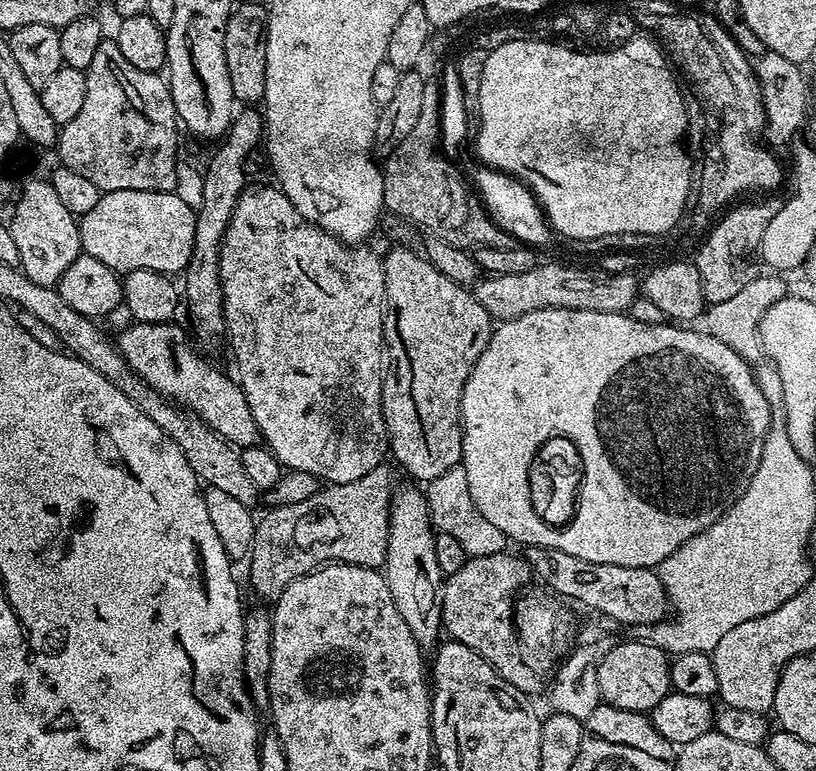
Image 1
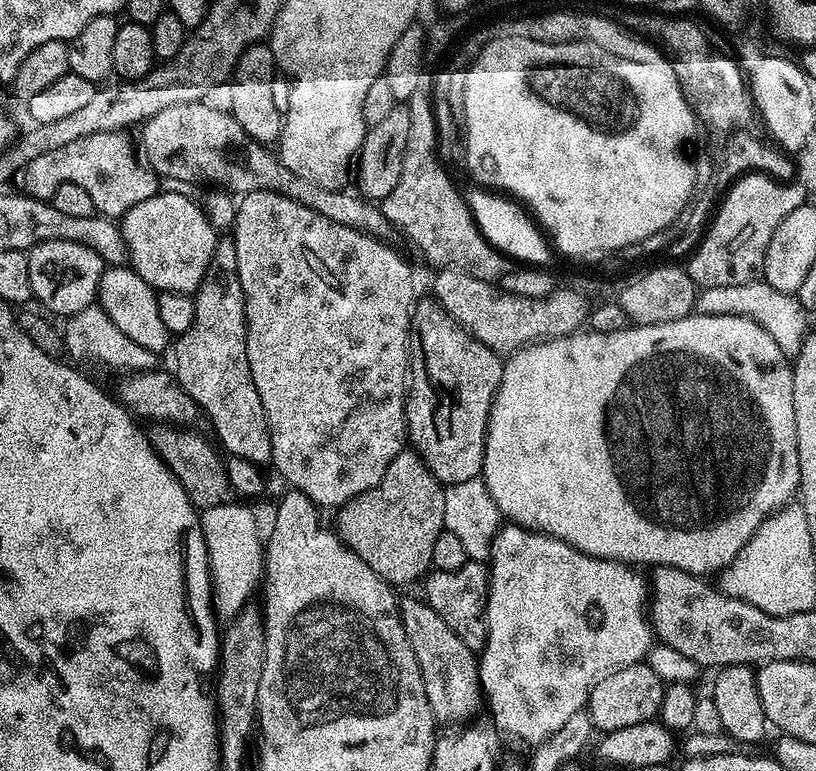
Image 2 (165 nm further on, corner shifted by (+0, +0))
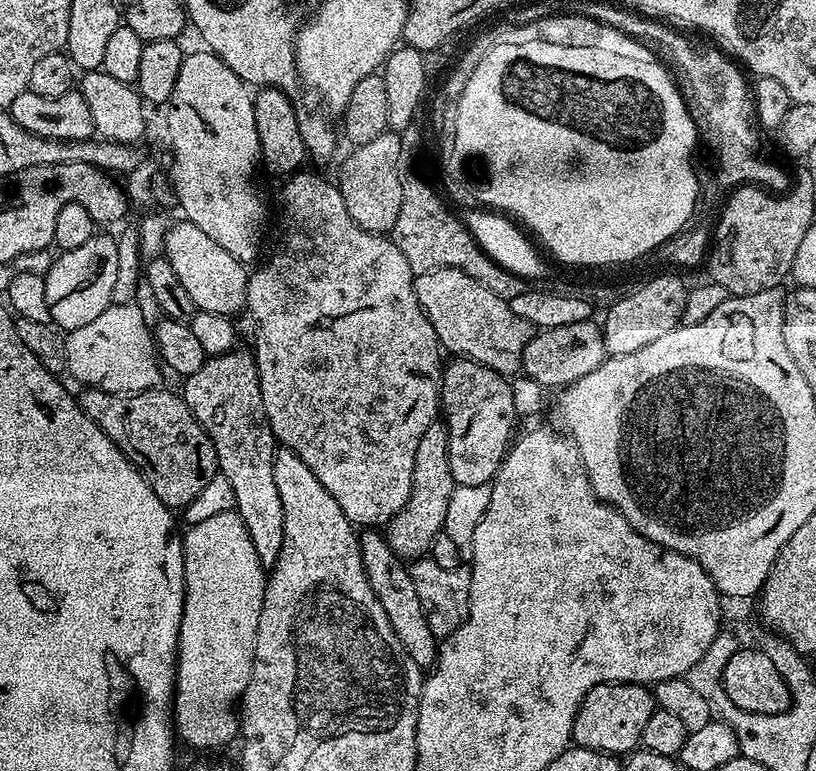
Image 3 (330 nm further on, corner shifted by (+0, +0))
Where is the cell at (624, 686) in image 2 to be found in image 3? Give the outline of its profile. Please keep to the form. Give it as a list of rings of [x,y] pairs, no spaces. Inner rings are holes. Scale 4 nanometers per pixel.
[[[609,682],[594,686],[576,711],[572,727],[575,747],[627,754],[640,744],[642,730],[646,730],[646,722],[650,722],[650,714],[657,707],[653,693],[645,685]]]

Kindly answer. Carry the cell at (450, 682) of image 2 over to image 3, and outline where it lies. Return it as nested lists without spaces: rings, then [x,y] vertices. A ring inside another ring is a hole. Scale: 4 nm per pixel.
[[[364,530],[359,533],[360,553],[366,570],[366,578],[378,598],[382,602],[382,610],[386,610],[386,618],[390,618],[390,626],[402,642],[406,654],[414,658],[414,662],[422,670],[431,669],[436,662],[438,651],[438,637],[430,630],[430,626],[424,617],[422,602],[418,602],[418,593],[414,591],[414,582],[410,582],[408,564],[394,554],[387,539],[380,536],[376,530]]]

